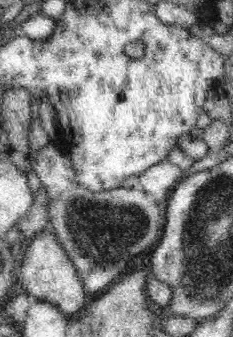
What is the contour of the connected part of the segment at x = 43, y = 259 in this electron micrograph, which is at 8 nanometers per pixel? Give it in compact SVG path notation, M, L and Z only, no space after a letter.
M47 227L36 234L29 242L25 242L23 266L19 273L19 290L25 292L33 301L51 302L67 318L83 309L88 300L85 286L81 283L78 271L71 257L61 247L53 229Z

